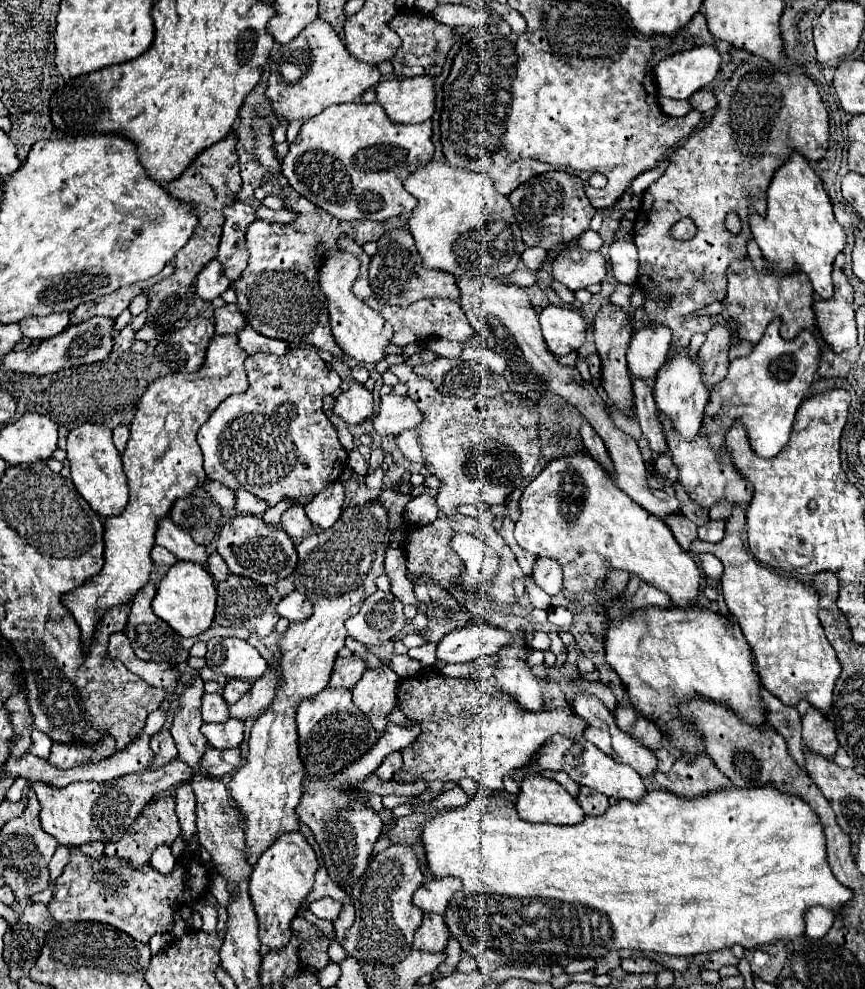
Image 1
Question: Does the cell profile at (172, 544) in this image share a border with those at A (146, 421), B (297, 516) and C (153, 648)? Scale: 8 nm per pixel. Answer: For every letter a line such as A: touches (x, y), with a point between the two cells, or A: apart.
A: touches (156, 527)
B: apart
C: apart

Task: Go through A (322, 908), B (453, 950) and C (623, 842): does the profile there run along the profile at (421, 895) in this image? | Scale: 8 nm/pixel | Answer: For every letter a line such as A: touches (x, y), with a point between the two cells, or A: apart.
A: apart
B: apart
C: touches (453, 892)

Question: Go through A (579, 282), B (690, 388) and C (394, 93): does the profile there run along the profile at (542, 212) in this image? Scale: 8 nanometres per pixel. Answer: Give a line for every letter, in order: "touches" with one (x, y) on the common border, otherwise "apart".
A: touches (564, 244)
B: apart
C: apart

